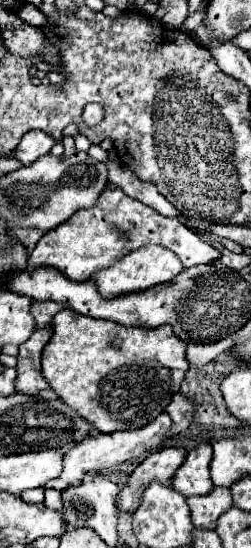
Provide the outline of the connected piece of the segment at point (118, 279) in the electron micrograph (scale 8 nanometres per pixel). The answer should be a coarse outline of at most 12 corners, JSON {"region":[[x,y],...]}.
{"region":[[146,245],[94,275],[104,299],[146,291],[182,271],[178,257]]}

